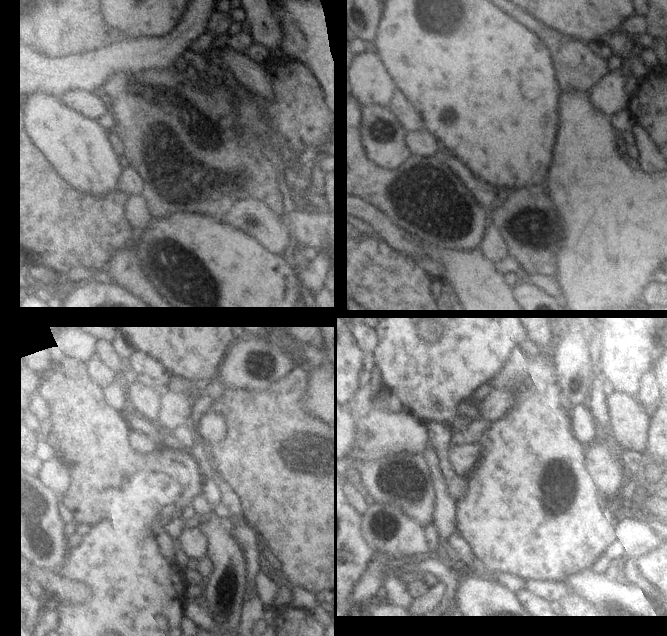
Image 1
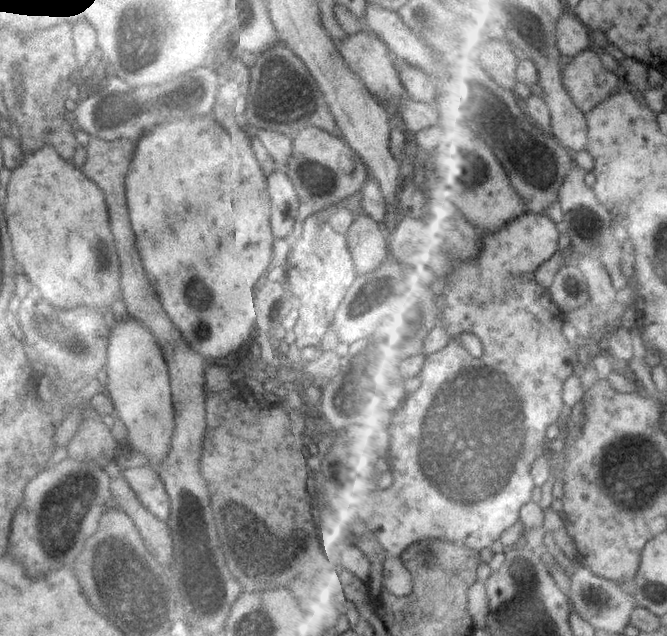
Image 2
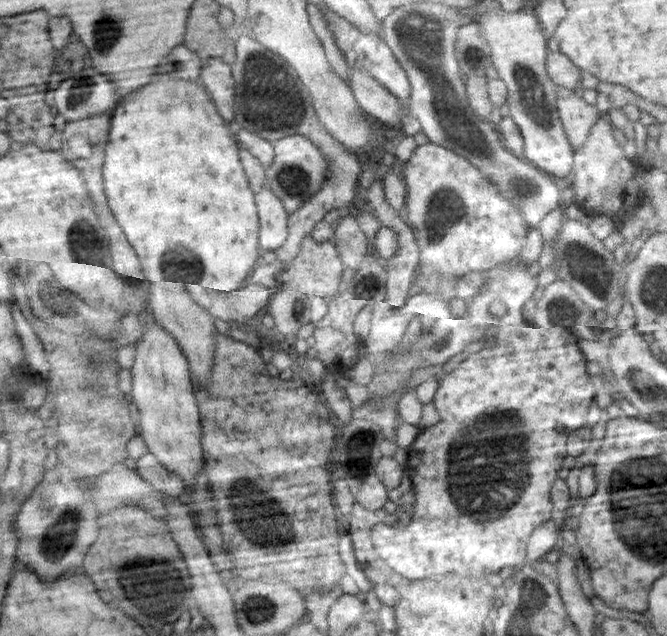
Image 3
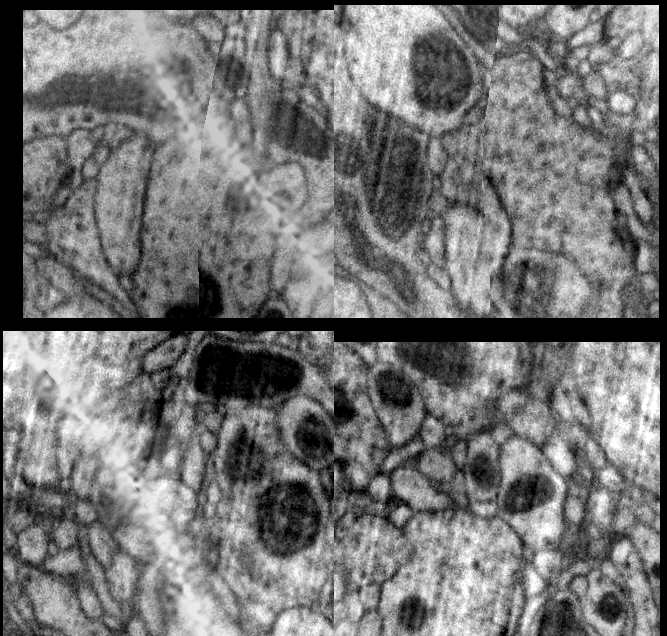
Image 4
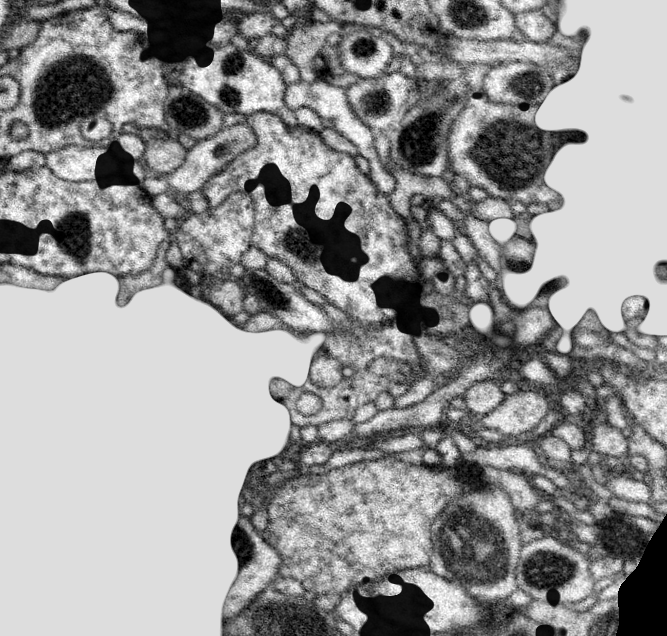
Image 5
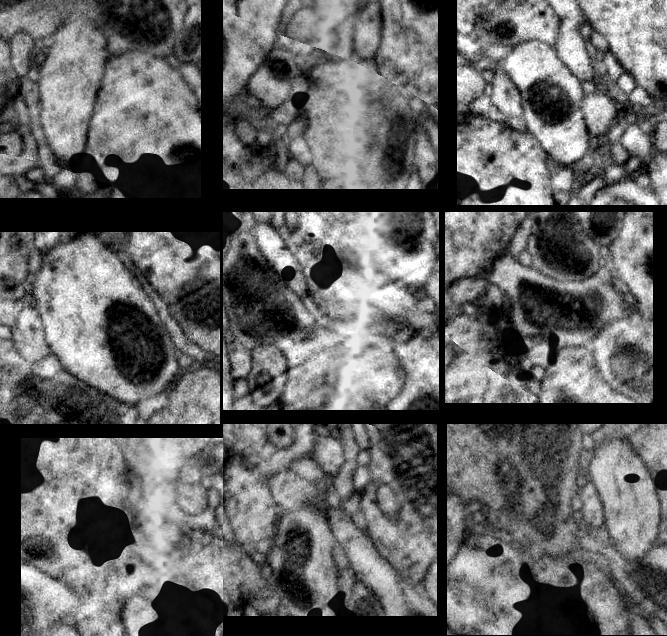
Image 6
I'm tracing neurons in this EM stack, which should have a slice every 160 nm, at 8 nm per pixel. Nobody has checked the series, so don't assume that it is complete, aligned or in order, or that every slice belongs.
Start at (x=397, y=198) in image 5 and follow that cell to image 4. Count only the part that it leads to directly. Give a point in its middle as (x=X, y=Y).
(x=192, y=468)

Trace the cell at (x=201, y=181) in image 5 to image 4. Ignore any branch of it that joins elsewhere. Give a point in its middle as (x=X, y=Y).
(x=408, y=486)

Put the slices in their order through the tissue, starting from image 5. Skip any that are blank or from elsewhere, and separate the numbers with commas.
5, 4, 6, 1, 3, 2

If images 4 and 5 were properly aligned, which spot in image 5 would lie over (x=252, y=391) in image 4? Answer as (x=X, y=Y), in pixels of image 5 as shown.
(x=448, y=127)

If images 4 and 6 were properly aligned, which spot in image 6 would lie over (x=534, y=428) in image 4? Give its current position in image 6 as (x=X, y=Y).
(x=559, y=48)

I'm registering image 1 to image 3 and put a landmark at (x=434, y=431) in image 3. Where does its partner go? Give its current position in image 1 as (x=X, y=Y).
(x=178, y=609)

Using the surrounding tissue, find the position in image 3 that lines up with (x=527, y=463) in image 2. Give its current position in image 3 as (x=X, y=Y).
(x=545, y=489)

